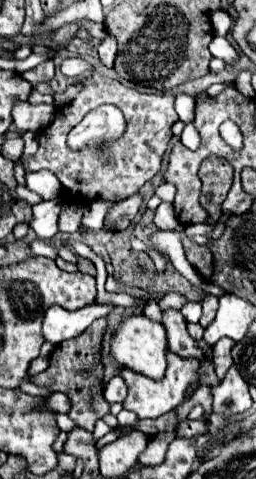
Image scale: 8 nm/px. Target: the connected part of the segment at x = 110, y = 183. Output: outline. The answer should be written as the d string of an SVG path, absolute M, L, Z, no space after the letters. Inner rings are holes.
M93 74L91 78L83 80L83 84L85 84L85 88L75 96L75 100L71 104L67 104L63 108L57 108L53 122L47 128L43 128L41 134L39 134L39 150L35 152L35 156L31 156L27 162L23 162L23 166L25 166L25 170L43 170L43 168L51 170L59 178L59 182L63 184L63 188L67 192L81 194L87 200L113 198L113 196L117 196L119 200L129 198L129 196L137 194L137 190L145 182L149 182L159 172L159 168L161 168L161 158L163 158L163 154L167 150L167 144L171 140L171 126L179 118L177 112L175 112L175 108L173 108L173 96L171 94L143 94L143 92L137 92L133 88L123 86L119 80L103 78L99 74ZM101 104L115 104L117 108L121 108L121 112L123 112L123 116L127 120L127 132L121 138L121 150L113 150L113 154L105 156L105 162L97 164L93 156L83 156L79 152L69 150L69 146L67 146L67 134L69 134L69 130L73 126L77 126L83 120L83 116L87 112L91 112L91 110L98 108Z

